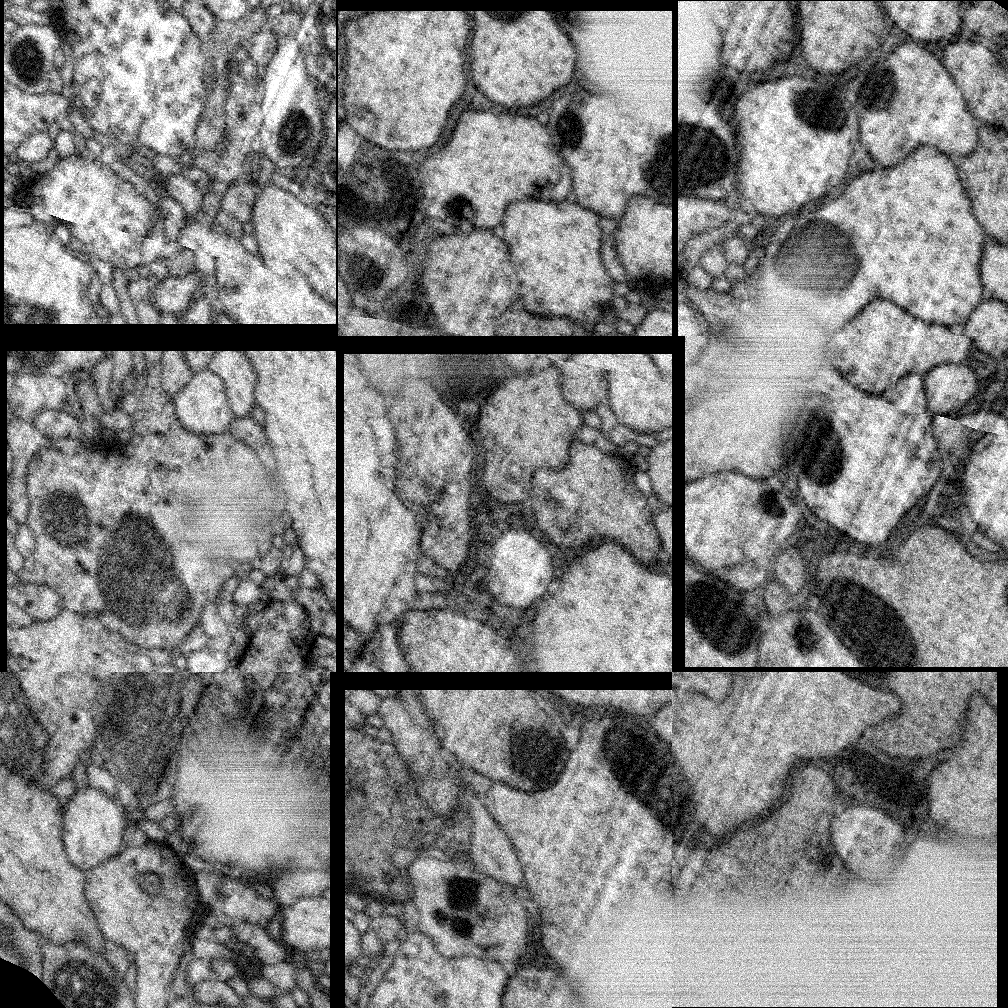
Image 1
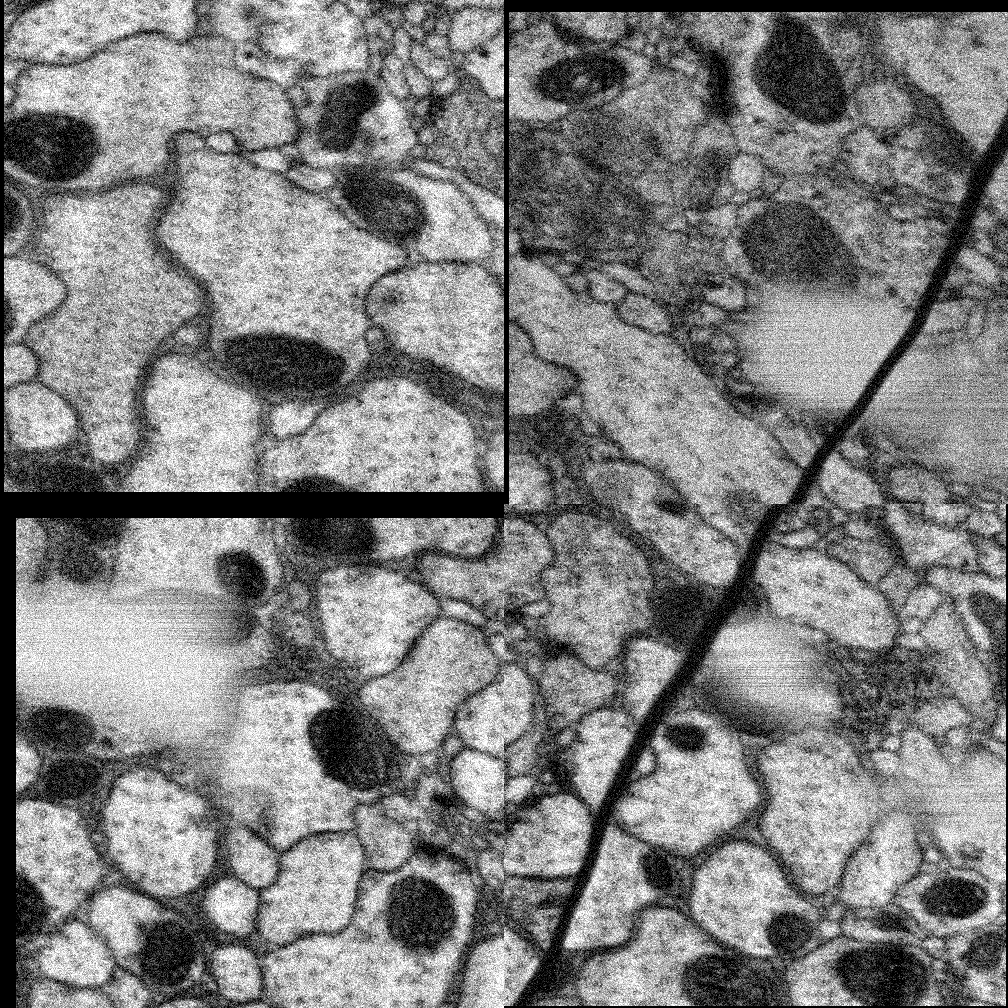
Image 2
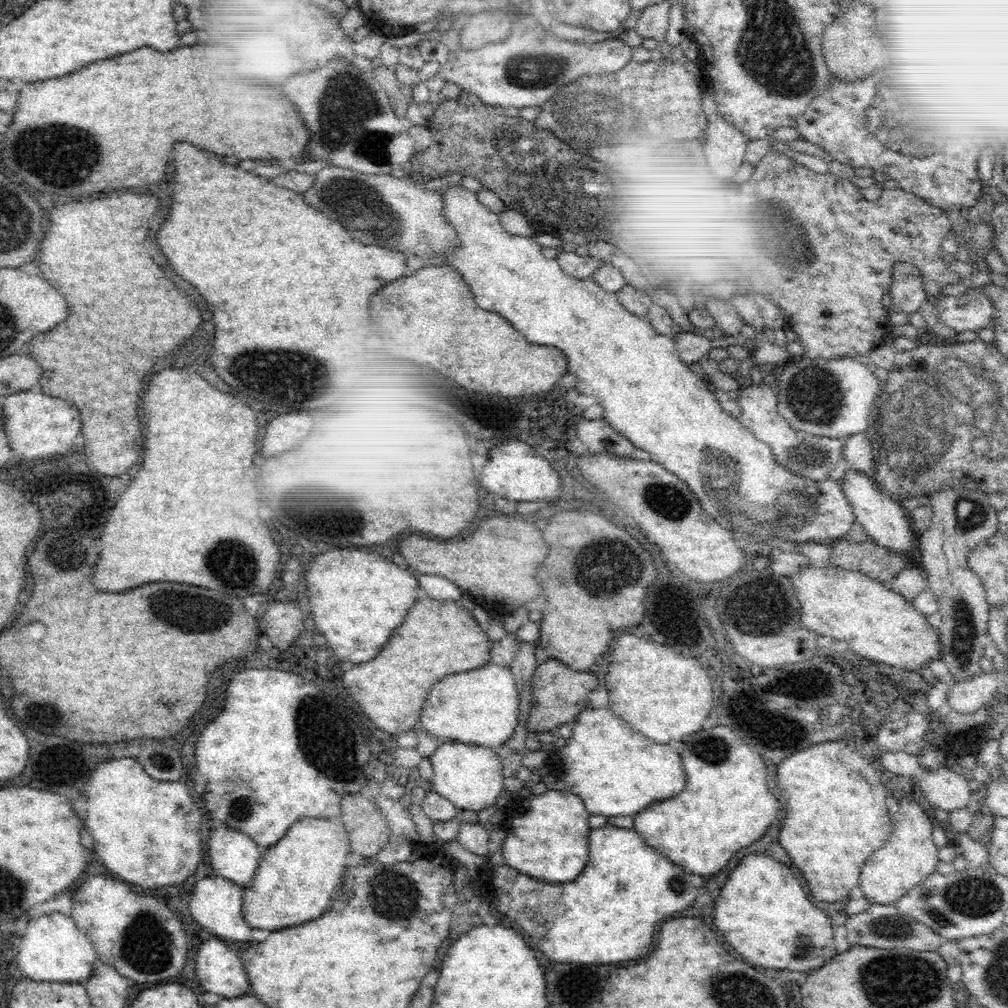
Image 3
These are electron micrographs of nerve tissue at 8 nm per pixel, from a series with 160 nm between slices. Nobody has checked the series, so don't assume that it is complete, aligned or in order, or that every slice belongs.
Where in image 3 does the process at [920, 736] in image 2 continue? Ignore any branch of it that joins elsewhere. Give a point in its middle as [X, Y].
[947, 790]

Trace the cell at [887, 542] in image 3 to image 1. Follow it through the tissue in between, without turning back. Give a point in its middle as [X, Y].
[232, 364]

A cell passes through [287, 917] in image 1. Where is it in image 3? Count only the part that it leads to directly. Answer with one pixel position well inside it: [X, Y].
[490, 26]

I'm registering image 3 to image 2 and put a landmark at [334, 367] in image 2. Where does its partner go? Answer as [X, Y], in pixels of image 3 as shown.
[327, 377]

